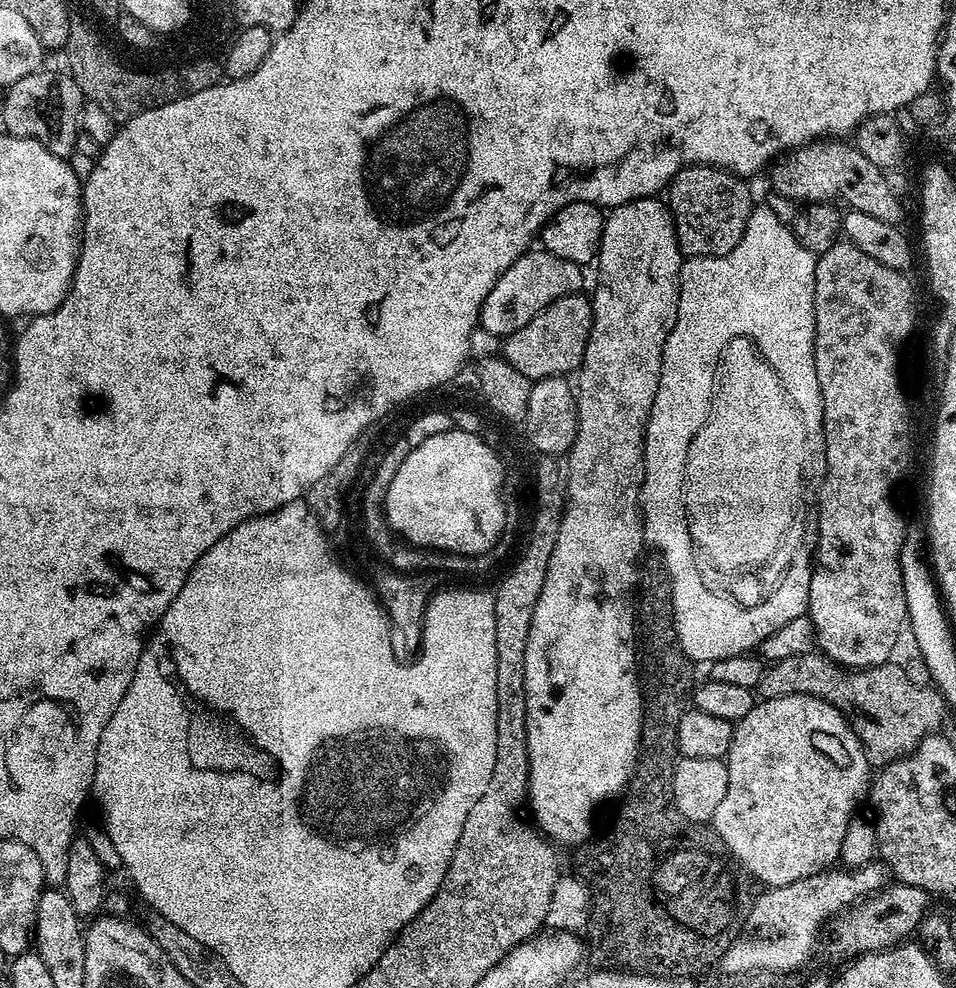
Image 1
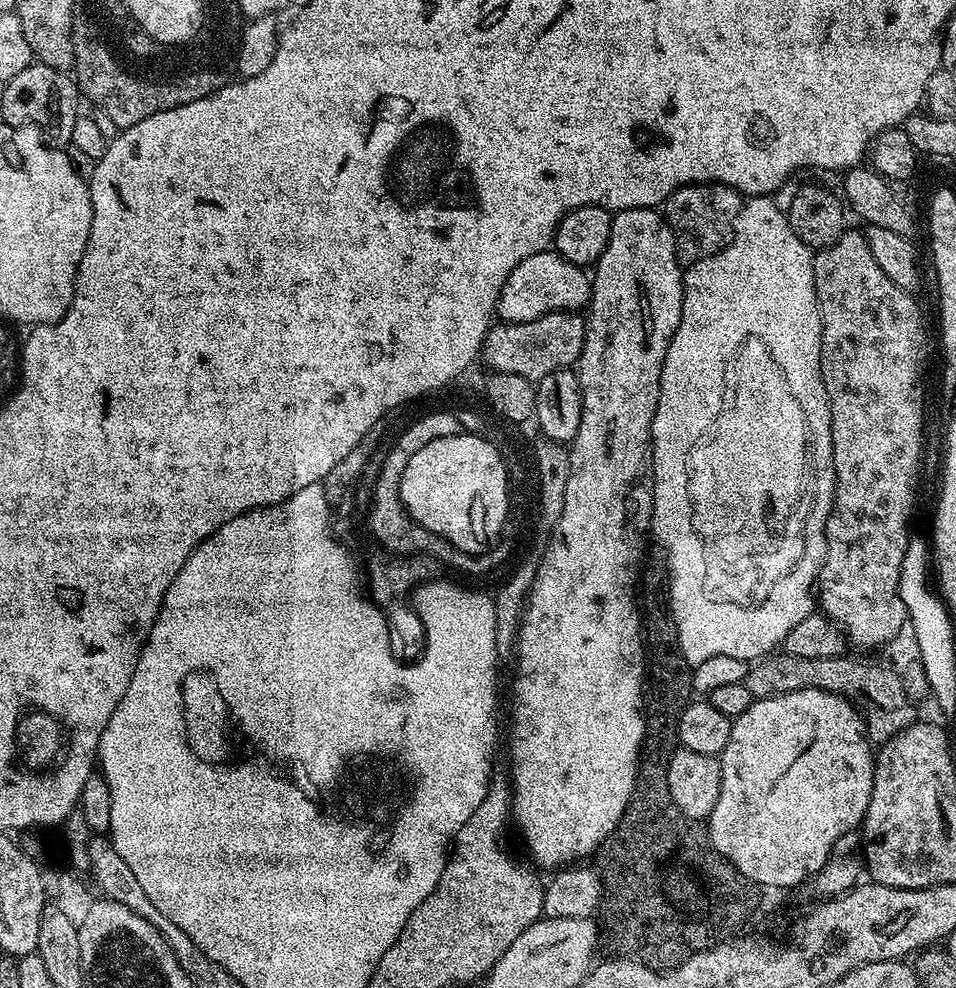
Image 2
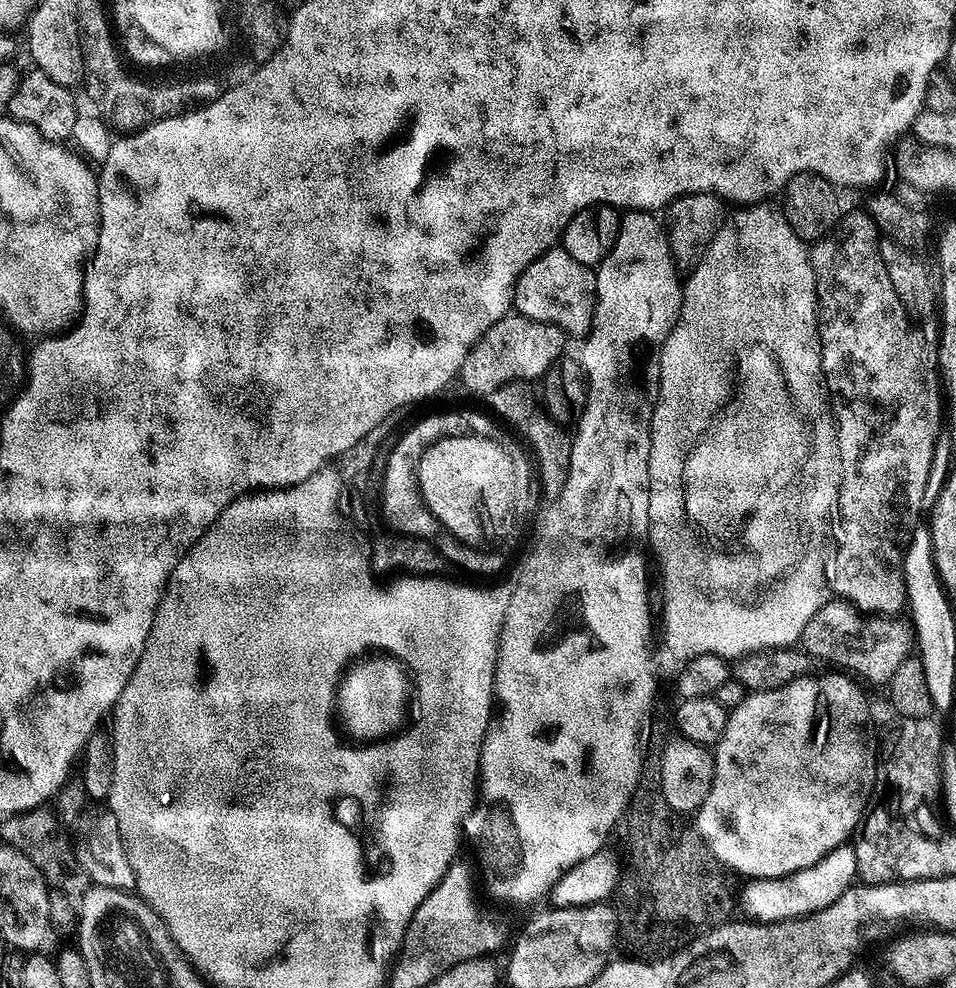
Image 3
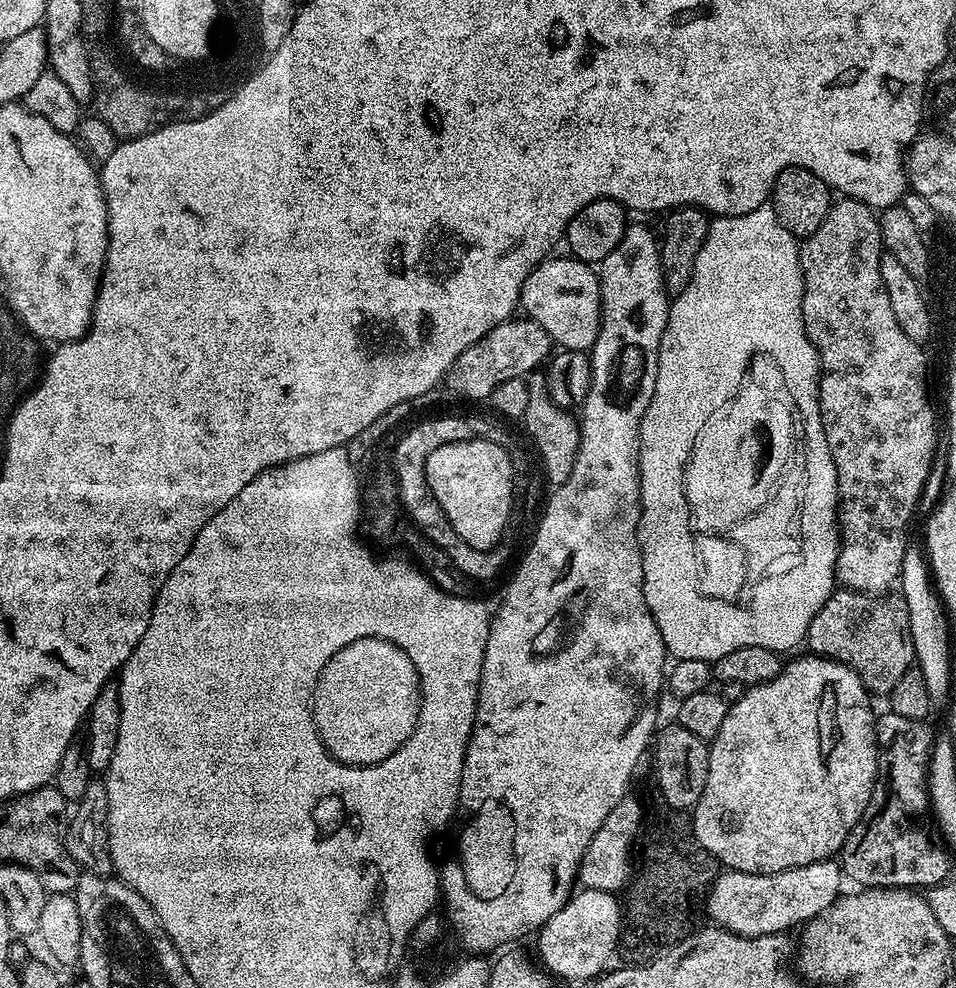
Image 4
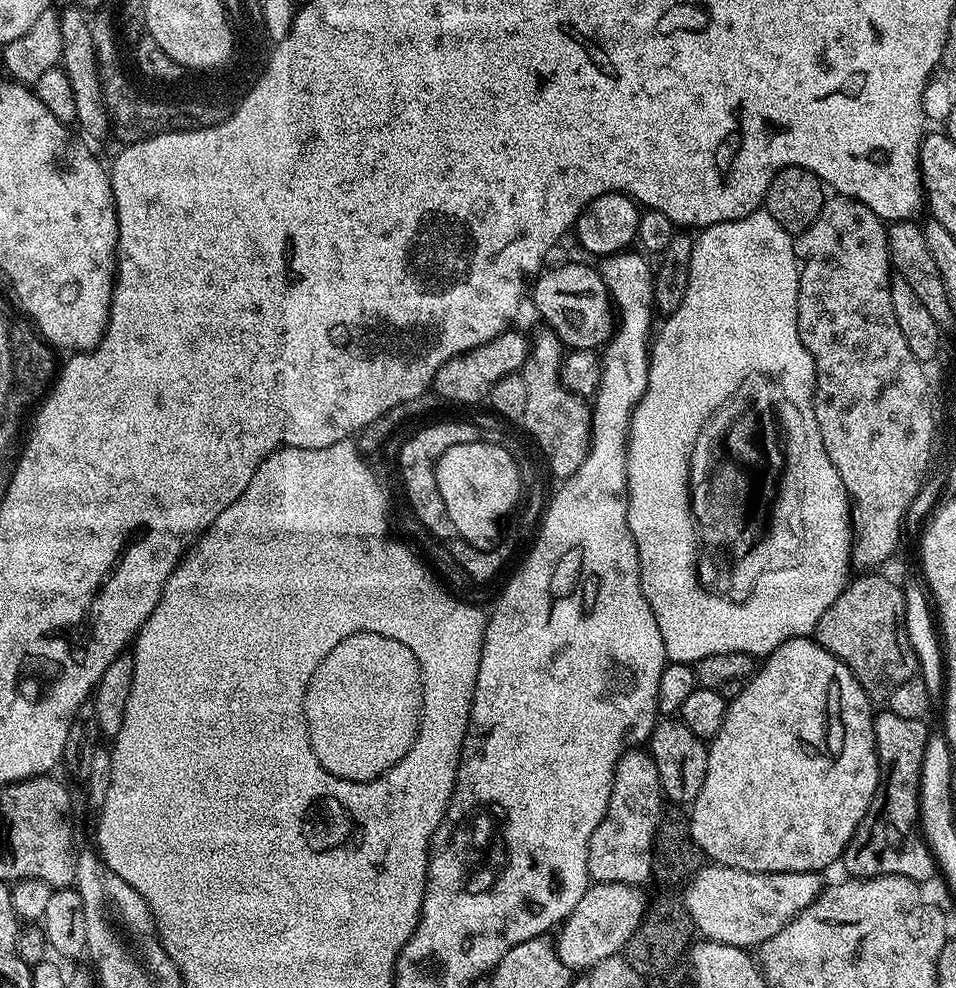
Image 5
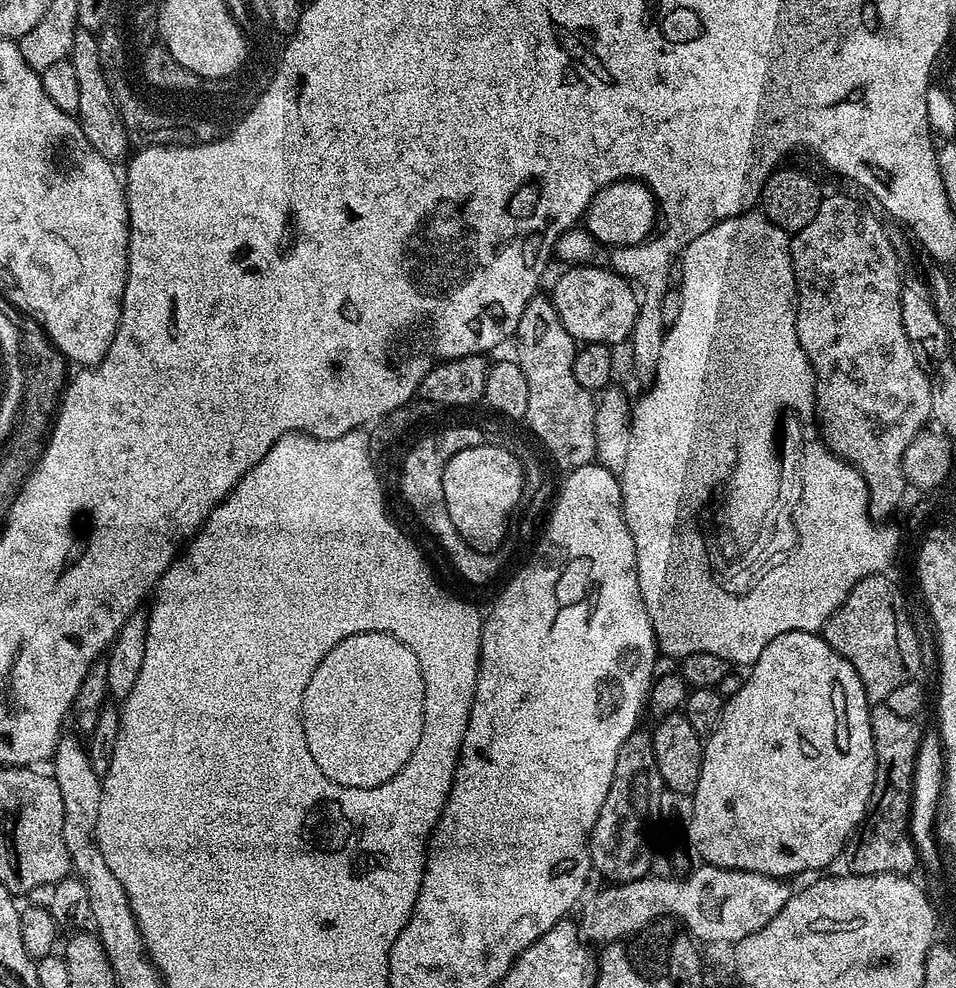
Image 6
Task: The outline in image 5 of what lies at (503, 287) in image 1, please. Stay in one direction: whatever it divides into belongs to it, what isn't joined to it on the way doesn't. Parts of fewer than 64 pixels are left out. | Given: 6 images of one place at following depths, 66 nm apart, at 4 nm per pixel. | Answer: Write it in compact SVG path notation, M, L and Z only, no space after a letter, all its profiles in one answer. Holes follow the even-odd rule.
M560 264L557 268L550 268L535 277L530 288L530 304L532 300L537 314L544 316L544 324L572 350L596 350L607 344L617 319L612 296L599 271L588 264Z

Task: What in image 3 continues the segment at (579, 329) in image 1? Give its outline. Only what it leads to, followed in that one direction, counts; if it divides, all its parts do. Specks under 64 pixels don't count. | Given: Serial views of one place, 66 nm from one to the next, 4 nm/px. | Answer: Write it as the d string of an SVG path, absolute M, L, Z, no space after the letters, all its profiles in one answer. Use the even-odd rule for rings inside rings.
M519 314L503 316L466 354L459 383L463 383L463 391L479 393L515 380L539 381L565 355L564 340L565 333L550 322L538 322Z

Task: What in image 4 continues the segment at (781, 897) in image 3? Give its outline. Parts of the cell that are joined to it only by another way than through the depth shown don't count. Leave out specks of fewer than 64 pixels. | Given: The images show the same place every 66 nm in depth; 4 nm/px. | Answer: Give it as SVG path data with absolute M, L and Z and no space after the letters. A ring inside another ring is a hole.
M835 859L819 860L806 866L798 866L781 872L733 872L724 870L717 875L708 890L706 897L706 916L717 928L725 928L735 936L765 936L775 932L787 933L788 928L799 929L801 926L813 920L818 914L822 914L841 895L840 880L842 881L842 869Z

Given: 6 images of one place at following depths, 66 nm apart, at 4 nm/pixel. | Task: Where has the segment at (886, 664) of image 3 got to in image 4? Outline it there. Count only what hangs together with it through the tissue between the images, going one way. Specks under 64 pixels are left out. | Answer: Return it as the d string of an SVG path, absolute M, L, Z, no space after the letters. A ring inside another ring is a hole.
M833 591L822 610L814 614L806 637L806 648L811 655L845 664L862 682L864 691L873 697L887 697L894 690L898 678L913 667L916 659L908 607L903 595L892 595L869 596L866 592Z

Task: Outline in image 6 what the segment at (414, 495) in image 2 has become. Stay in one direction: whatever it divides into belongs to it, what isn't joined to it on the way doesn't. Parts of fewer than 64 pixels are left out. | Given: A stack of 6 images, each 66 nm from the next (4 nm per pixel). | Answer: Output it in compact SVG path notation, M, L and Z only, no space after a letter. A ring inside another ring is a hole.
M485 442L454 454L446 466L442 478L446 510L450 510L450 518L464 541L476 544L474 550L492 548L492 544L500 540L500 532L504 532L504 516L508 516L508 508L512 508L514 490L520 489L520 472L516 472L516 464L512 464L513 457L504 456L504 446L499 443Z

